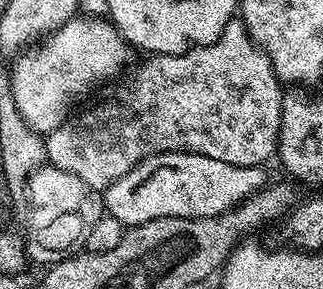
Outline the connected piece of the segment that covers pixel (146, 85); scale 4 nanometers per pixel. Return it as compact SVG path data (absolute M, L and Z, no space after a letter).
M241 19L230 20L228 26L224 26L224 34L220 34L220 38L216 38L216 42L212 42L208 46L190 48L184 54L164 54L163 56L150 54L145 59L146 61L139 68L131 67L117 81L117 84L119 84L114 96L108 97L103 104L94 104L91 108L84 109L79 116L77 114L71 115L60 126L56 126L51 132L45 133L46 158L49 167L59 168L68 174L76 174L91 190L105 190L109 184L116 182L116 178L128 174L128 170L132 170L132 166L136 166L141 160L152 154L160 154L161 152L195 152L196 154L204 154L208 158L216 158L216 162L228 162L232 166L252 166L253 168L265 165L265 160L277 153L278 127L282 121L282 93L284 88L278 76L274 73L274 67L268 58L268 54L264 54L260 45L251 38L248 30L242 25Z

